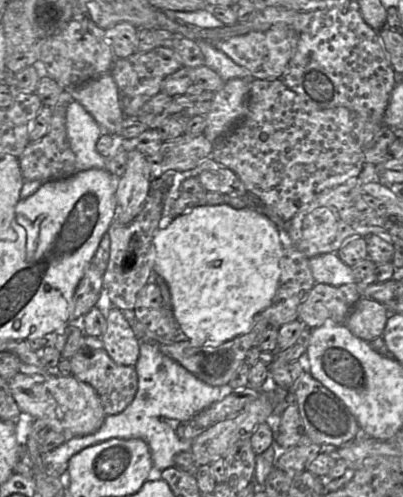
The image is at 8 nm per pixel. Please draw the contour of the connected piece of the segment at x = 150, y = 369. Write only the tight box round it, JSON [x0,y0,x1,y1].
[43,341,221,481]

